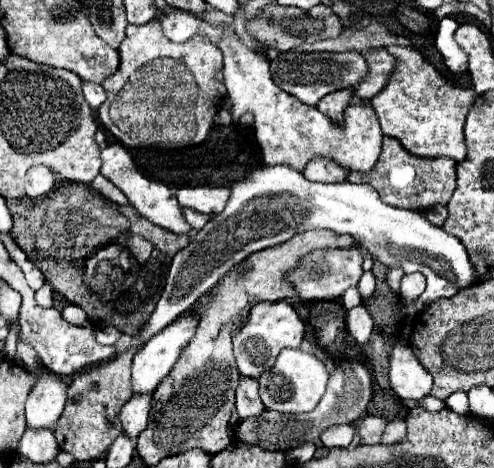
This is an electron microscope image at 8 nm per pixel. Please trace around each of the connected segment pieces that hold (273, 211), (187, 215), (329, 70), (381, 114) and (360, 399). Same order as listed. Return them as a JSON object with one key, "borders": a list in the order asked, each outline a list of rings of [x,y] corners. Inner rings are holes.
{"borders":[[[[284,164],[262,166],[250,172],[244,180],[232,184],[230,200],[222,214],[214,216],[200,232],[196,232],[186,248],[172,258],[172,272],[168,268],[168,280],[164,292],[156,304],[156,310],[144,324],[144,334],[122,338],[114,344],[116,356],[142,346],[152,336],[172,324],[182,312],[212,290],[232,266],[246,256],[264,250],[268,246],[290,240],[296,232],[312,228],[326,228],[340,234],[350,234],[360,248],[376,256],[386,266],[400,266],[404,272],[422,272],[428,280],[426,292],[416,298],[416,308],[422,310],[436,298],[452,298],[456,292],[476,282],[476,270],[468,258],[468,252],[460,240],[444,232],[440,226],[430,224],[416,210],[400,210],[382,202],[376,190],[368,184],[318,184],[304,178]]],[[[182,208],[182,214],[184,214],[184,220],[186,220],[194,230],[200,230],[200,228],[210,220],[210,216],[206,216],[206,214],[202,214],[202,212],[196,212],[196,210],[192,210],[192,208]]],[[[282,52],[280,70],[278,70],[278,74],[274,74],[274,82],[278,82],[278,86],[284,92],[296,96],[300,102],[316,106],[320,102],[320,98],[324,98],[326,94],[358,84],[366,76],[366,72],[368,72],[366,60],[360,52],[340,52],[340,54],[334,54],[334,52],[314,52],[314,54]]],[[[388,46],[388,52],[398,60],[388,84],[370,102],[382,124],[386,136],[398,138],[402,146],[422,158],[452,158],[460,162],[466,158],[464,120],[476,102],[474,88],[462,88],[446,80],[424,56],[414,48]]],[[[344,360],[334,366],[330,372],[330,382],[326,388],[326,396],[320,400],[320,404],[306,414],[280,414],[280,412],[270,412],[266,410],[258,418],[248,418],[238,424],[238,438],[244,440],[246,444],[258,444],[266,450],[292,450],[298,444],[304,442],[318,442],[320,434],[330,428],[332,424],[354,424],[358,422],[364,414],[366,408],[372,400],[372,376],[366,366],[360,362],[350,362]]]]}

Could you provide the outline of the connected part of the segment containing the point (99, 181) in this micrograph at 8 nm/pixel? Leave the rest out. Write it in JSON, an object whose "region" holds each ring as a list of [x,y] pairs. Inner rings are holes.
{"region":[[[96,176],[94,182],[92,182],[92,188],[96,192],[100,192],[102,196],[106,196],[108,200],[116,202],[116,204],[128,204],[128,198],[108,178],[104,178],[104,176]]]}

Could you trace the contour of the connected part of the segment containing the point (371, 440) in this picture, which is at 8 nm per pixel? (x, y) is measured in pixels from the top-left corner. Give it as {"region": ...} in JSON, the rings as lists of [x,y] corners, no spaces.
{"region":[[[364,416],[358,422],[358,434],[360,434],[360,444],[378,444],[382,438],[384,426],[388,420],[378,418],[378,416]]]}

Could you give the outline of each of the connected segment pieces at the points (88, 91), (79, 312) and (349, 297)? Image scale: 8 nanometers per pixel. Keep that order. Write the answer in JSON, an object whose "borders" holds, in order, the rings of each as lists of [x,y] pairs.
{"borders":[[[[84,82],[84,98],[86,102],[90,104],[92,110],[98,110],[100,104],[106,100],[106,92],[100,84],[94,84],[94,82]]],[[[68,304],[62,312],[62,317],[70,324],[74,324],[74,326],[88,326],[90,324],[90,320],[88,320],[88,316],[86,316],[86,312],[80,308],[80,306],[76,306],[76,304]]],[[[356,286],[350,288],[350,290],[346,290],[342,298],[344,298],[344,306],[346,306],[348,310],[354,308],[354,306],[358,306],[358,304],[362,304],[362,296],[360,296],[360,292],[358,292]]]]}

